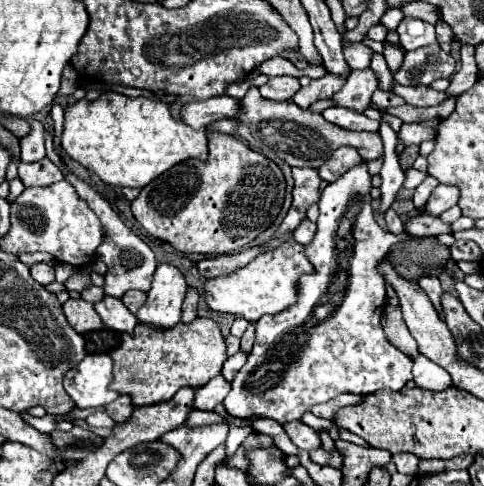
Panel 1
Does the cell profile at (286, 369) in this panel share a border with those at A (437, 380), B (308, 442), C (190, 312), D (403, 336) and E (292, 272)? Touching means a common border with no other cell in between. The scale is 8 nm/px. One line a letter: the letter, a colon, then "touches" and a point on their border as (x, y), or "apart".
A: touches (411, 370)
B: touches (290, 421)
C: apart
D: touches (389, 340)
E: touches (297, 287)

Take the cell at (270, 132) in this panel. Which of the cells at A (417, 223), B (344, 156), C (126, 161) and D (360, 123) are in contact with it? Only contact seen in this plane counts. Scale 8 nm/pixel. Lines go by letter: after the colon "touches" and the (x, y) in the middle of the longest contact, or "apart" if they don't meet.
A: apart
B: touches (338, 148)
C: touches (236, 125)
D: touches (346, 128)

